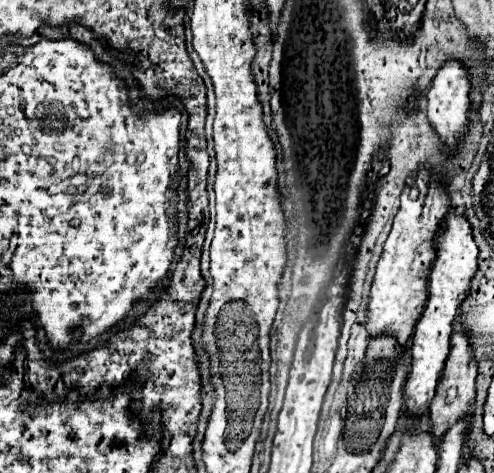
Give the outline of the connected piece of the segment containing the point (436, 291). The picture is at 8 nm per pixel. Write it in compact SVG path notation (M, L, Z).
M448 212L444 226L436 234L434 242L438 252L430 272L428 302L412 336L412 348L410 348L412 364L404 388L404 404L408 416L418 420L422 420L428 414L428 404L432 402L436 384L440 380L440 372L444 370L444 360L448 358L450 352L450 334L452 334L452 322L456 318L456 310L462 304L462 300L468 296L470 292L468 284L478 268L478 246L472 240L472 230L466 216L454 216L454 212Z

